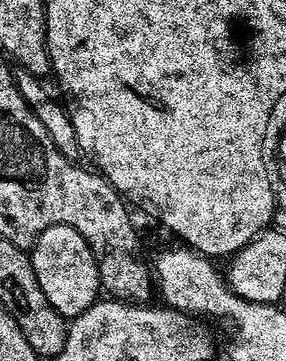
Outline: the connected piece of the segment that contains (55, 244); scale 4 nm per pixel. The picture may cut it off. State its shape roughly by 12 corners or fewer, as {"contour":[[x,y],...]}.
{"contour":[[47,228],[31,247],[35,280],[72,320],[103,290],[87,240]]}

